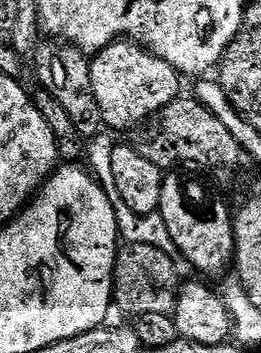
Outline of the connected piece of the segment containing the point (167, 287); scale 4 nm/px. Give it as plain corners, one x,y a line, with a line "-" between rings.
126,243
119,249
115,258
115,294
113,303
127,315
138,317
143,314
161,313
171,315
179,296
181,278
175,268
172,256
160,247
148,243

